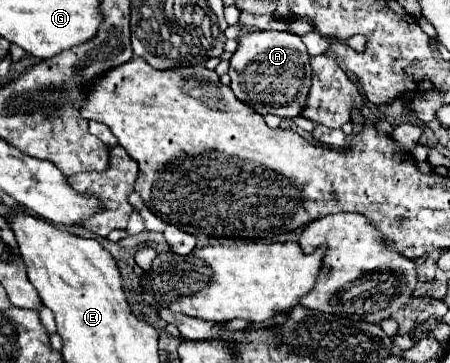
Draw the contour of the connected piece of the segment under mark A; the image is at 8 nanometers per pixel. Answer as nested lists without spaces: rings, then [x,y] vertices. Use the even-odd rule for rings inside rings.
[[[254,31],[238,41],[238,49],[230,59],[230,89],[236,99],[252,107],[256,113],[294,119],[302,115],[308,97],[308,81],[312,79],[310,55],[298,35],[288,31]]]

